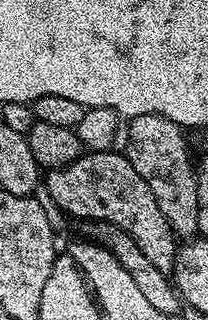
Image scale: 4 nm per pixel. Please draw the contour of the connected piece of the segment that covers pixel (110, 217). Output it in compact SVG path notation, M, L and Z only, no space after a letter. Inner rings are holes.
M114 149L87 152L62 170L50 171L45 185L51 201L78 220L111 223L128 234L155 267L165 272L174 271L177 235L171 231L161 208L157 208L157 200L153 200L149 184L141 180L141 172L133 168L126 153L115 153Z

